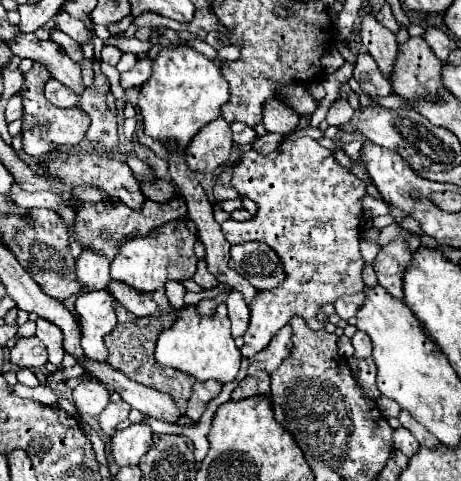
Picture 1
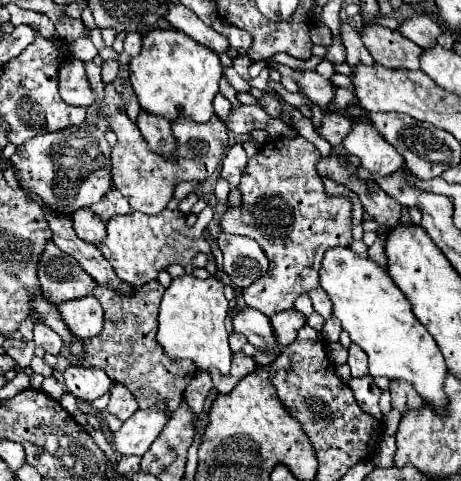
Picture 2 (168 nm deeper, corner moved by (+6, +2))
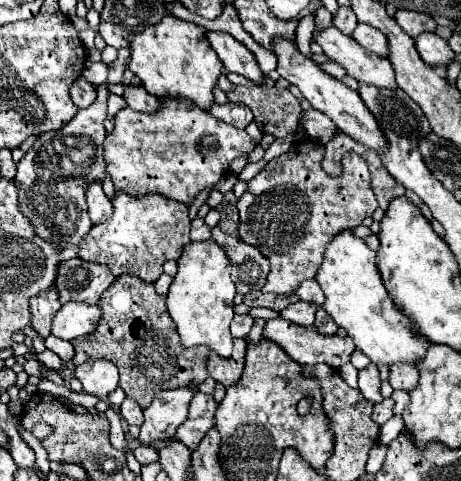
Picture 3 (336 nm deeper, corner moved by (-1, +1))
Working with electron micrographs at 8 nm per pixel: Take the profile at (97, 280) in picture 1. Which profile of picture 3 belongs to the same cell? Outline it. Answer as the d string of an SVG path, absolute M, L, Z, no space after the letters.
M91 183L91 187L87 187L87 205L89 205L89 217L91 217L91 223L93 225L111 219L113 205L103 195L101 183Z

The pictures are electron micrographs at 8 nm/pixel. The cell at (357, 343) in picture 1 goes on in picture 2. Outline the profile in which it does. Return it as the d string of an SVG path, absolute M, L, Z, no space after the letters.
M352 344L350 350L348 350L348 366L352 370L352 376L354 378L360 378L360 376L366 376L368 374L368 356L364 354L364 350L360 350L360 346Z

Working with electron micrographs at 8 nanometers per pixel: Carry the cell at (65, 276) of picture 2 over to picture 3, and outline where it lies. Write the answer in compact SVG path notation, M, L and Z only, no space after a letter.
M79 257L71 261L61 261L57 267L55 287L61 303L79 301L95 305L99 295L115 281L115 275L99 263L89 263Z

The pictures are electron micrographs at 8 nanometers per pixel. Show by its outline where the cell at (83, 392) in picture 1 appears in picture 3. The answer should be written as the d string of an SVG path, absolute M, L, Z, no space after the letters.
M87 361L75 367L75 377L81 381L83 391L99 399L105 399L117 389L119 371L111 361Z

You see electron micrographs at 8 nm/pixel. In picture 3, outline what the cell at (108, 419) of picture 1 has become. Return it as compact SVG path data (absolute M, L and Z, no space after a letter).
M125 399L119 407L121 417L129 423L129 425L141 425L143 423L143 409L139 407L139 403L135 399Z

